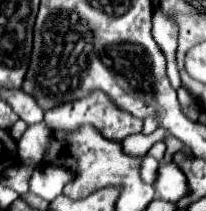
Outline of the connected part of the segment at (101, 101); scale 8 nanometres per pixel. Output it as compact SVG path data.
M91 93L89 97L81 99L81 101L73 101L69 105L61 105L57 109L51 109L45 113L45 123L49 125L49 129L53 131L65 131L65 133L73 133L85 125L91 125L95 127L105 139L111 139L111 141L123 141L125 137L133 135L133 133L141 133L141 127L143 127L143 121L137 121L135 117L131 117L129 113L117 109L109 97L105 97L103 93Z

